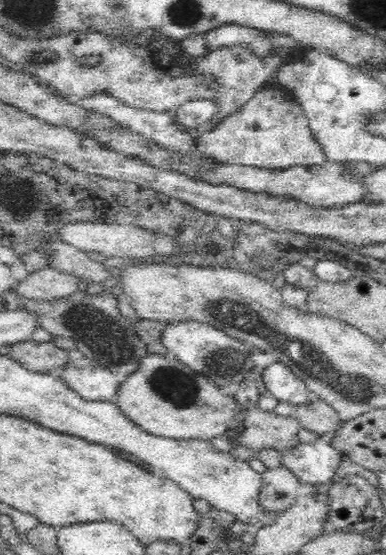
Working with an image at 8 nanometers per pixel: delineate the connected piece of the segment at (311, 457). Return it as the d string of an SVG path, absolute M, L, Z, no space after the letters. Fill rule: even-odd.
M326 436L315 443L299 443L281 452L282 466L288 468L303 484L331 482L343 455L332 447Z

